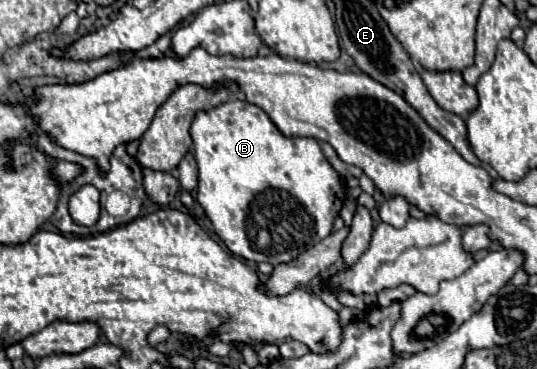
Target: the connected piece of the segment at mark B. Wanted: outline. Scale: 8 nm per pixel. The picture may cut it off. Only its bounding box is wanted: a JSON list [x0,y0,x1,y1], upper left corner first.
[191,99,345,265]

